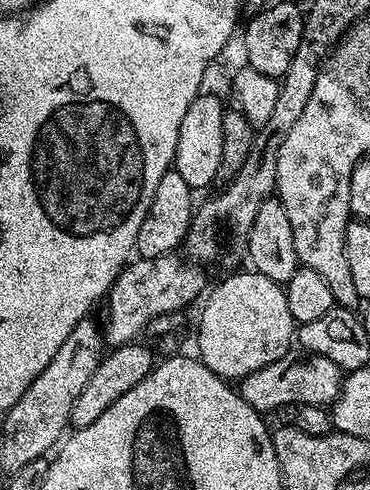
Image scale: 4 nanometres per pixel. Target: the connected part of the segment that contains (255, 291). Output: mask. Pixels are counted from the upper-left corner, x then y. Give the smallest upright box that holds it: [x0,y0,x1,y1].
[197,271,297,381]

